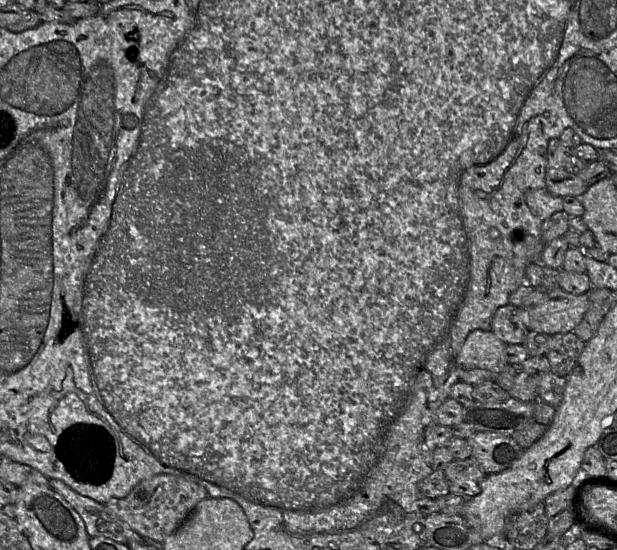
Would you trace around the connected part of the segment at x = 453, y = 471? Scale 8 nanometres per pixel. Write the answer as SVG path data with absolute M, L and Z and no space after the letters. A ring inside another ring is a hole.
M473 458L454 460L444 469L449 491L464 498L472 498L481 492L486 473Z

